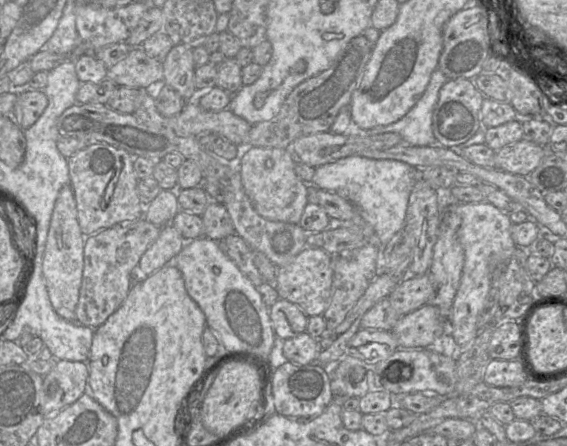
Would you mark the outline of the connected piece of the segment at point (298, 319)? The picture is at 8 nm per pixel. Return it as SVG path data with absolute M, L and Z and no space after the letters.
M282 298L269 308L269 317L275 336L284 340L305 332L309 319L299 306Z

